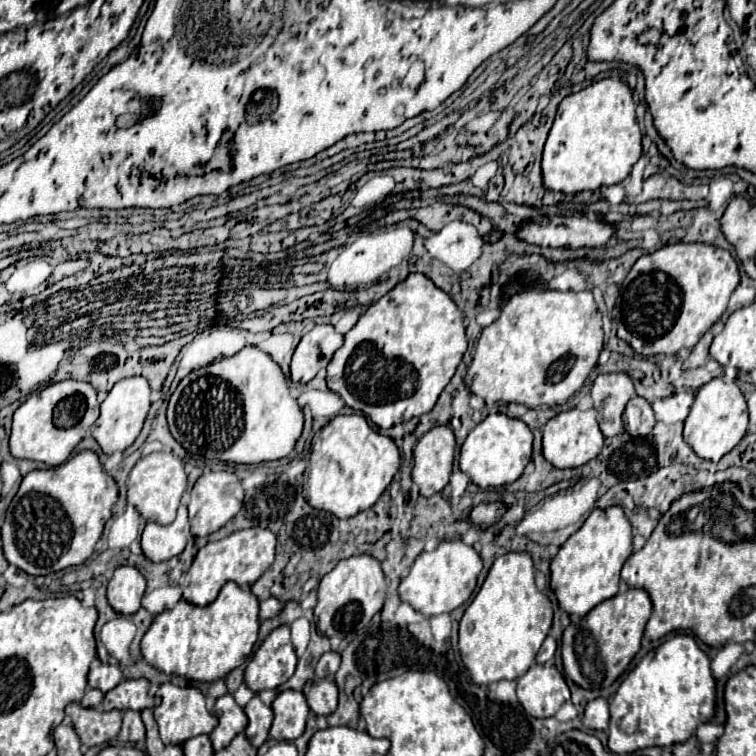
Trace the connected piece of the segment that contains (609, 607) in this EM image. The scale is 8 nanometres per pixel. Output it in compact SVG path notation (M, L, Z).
M627 589L591 609L585 617L573 621L561 643L565 675L583 689L605 689L625 673L637 651L645 623L651 617L651 599L643 589Z

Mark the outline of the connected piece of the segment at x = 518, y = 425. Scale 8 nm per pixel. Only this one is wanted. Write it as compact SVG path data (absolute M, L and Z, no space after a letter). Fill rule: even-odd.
M493 413L467 435L459 453L459 467L481 489L507 485L517 481L525 465L529 463L531 443L533 443L533 433L525 421L507 417L505 413Z

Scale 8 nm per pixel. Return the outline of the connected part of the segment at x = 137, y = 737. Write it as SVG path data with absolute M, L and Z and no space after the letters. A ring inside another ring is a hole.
M125 711L123 713L123 727L121 727L119 739L125 743L145 741L145 727L143 727L139 711Z

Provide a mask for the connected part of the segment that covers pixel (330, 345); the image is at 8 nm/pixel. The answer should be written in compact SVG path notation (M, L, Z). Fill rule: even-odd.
M315 325L299 341L291 359L291 381L309 383L319 369L325 369L333 353L343 345L343 335L333 325Z

